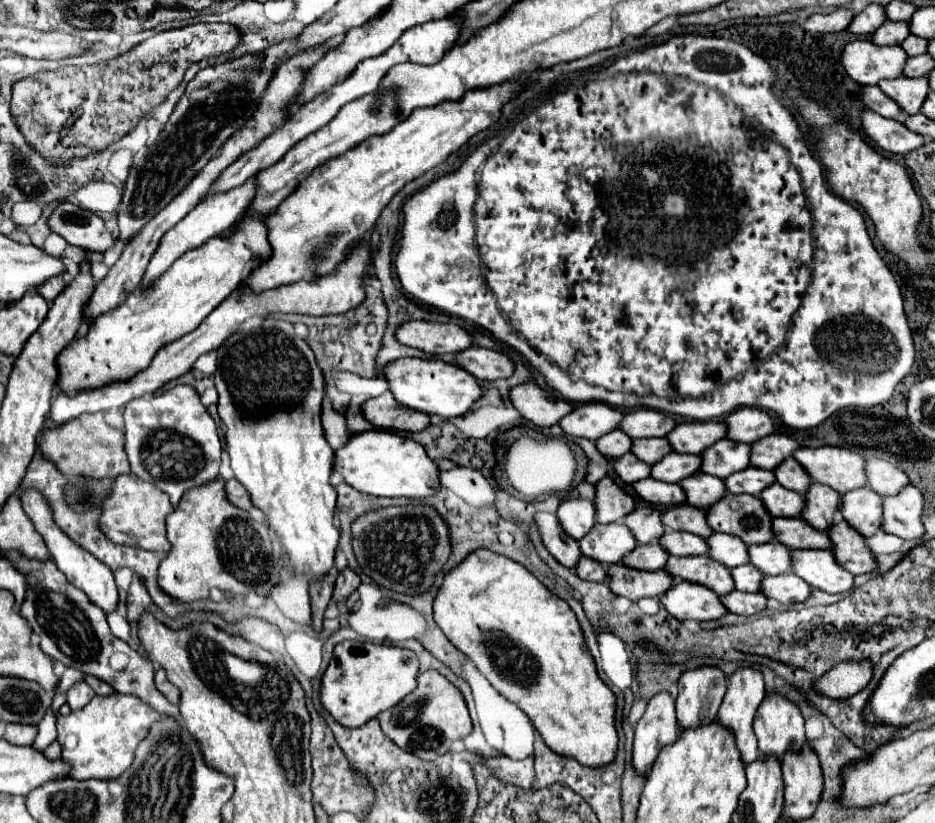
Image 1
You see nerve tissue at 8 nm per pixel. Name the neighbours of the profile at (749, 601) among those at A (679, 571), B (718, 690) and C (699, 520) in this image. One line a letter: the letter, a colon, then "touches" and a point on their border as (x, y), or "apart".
A: touches (728, 593)
B: apart
C: apart

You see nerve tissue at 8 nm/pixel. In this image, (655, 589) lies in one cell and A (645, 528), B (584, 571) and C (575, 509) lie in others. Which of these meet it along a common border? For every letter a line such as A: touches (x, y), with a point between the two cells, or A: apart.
A: apart
B: touches (607, 574)
C: apart

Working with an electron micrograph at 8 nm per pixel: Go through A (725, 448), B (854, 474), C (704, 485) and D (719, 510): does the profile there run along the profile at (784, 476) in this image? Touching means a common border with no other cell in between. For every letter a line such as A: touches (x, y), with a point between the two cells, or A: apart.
A: apart
B: touches (802, 467)
C: apart
D: apart

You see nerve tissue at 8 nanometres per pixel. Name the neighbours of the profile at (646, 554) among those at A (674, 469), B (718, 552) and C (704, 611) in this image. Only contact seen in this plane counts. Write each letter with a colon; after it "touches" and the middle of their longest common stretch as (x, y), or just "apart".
A: apart
B: apart
C: apart

